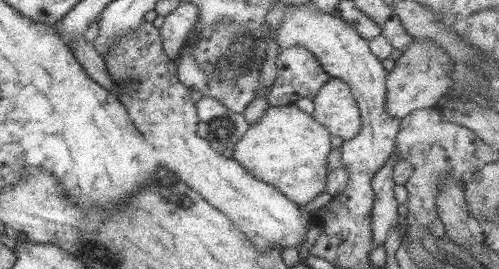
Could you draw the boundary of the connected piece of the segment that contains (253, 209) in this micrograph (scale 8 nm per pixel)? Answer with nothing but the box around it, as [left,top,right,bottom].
[101,23,316,253]

